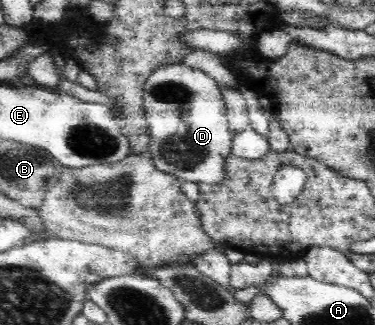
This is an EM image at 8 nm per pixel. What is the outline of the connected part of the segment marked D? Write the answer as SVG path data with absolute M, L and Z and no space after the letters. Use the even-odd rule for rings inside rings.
M183 62L168 64L157 69L143 88L146 122L150 129L148 151L158 170L177 176L186 182L220 184L226 176L224 166L231 156L233 133L229 129L226 107L221 88L217 82L199 68L190 68Z

